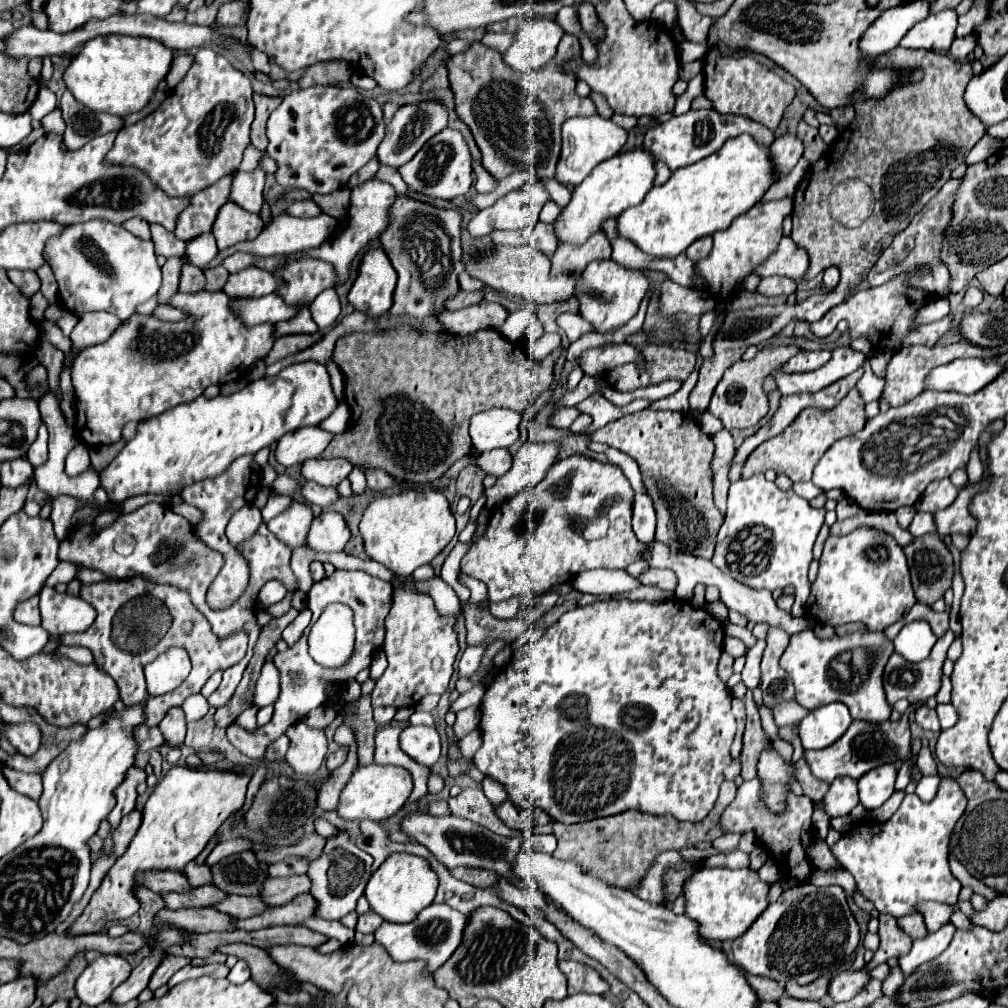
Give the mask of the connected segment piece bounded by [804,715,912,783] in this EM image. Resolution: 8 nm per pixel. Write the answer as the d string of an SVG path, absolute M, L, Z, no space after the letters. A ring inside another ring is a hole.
M902 715L900 721L884 721L884 723L868 723L868 721L854 721L852 727L840 737L832 747L820 749L820 751L804 751L806 763L816 779L822 779L826 783L832 783L838 775L848 775L858 779L872 767L878 767L880 763L894 763L898 759L906 761L912 759L910 753L910 727L908 717Z

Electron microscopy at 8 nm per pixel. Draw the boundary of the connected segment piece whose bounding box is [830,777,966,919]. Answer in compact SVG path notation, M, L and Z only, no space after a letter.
M942 777L940 787L930 803L920 801L916 793L904 797L900 809L884 823L860 821L830 847L856 879L858 891L870 899L880 913L904 917L918 913L916 907L926 901L958 903L962 889L948 865L948 843L956 821L966 809L966 795L952 777Z

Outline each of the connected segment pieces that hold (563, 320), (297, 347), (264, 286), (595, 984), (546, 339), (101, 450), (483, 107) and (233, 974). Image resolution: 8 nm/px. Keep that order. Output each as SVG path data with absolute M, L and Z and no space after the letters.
M562 313L557 317L556 322L571 342L576 341L585 333L594 331L594 327L577 313Z
M320 331L318 333L312 333L312 335L284 335L284 337L278 337L274 341L272 351L266 355L266 363L272 365L272 363L284 359L286 355L292 355L292 353L298 353L302 349L308 349L314 343L318 343L322 337L324 335Z
M246 267L240 273L230 275L222 291L230 297L260 297L274 293L276 287L278 281L272 277L272 273L258 267Z
M560 961L558 967L568 979L568 995L574 995L574 993L602 995L608 991L608 983L604 983L604 979L588 965L582 965L578 961Z
M547 333L539 338L533 344L529 346L530 357L536 361L544 359L546 355L549 355L558 347L561 343L561 338L557 333Z
M121 438L118 442L111 445L102 445L98 447L89 447L91 463L94 470L100 474L106 468L118 453L124 448L126 441Z
M564 35L556 57L548 63L548 69L542 69L542 77L536 77L536 81L524 81L524 75L512 71L498 51L478 41L448 59L446 69L456 97L456 113L472 129L476 145L482 151L484 167L492 177L500 181L514 171L534 171L540 179L554 177L560 157L562 123L576 115L596 113L590 99L582 99L574 93L576 75L562 71L562 63L578 59L580 55L582 47L578 37Z
M240 959L240 961L230 969L230 975L228 975L228 979L230 979L232 983L244 983L244 981L248 981L248 977L250 977L250 967L248 967L248 963L246 963L244 959Z

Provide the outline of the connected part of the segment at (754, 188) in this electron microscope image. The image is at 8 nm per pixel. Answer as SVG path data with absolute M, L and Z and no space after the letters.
M742 133L740 137L728 139L720 151L708 155L706 159L672 171L670 179L664 185L654 185L640 205L626 209L616 219L618 237L632 241L642 253L648 253L656 259L676 257L686 251L696 239L726 229L738 215L746 213L754 203L758 203L774 181L776 179L772 163L768 159L768 149L762 149L748 133Z

